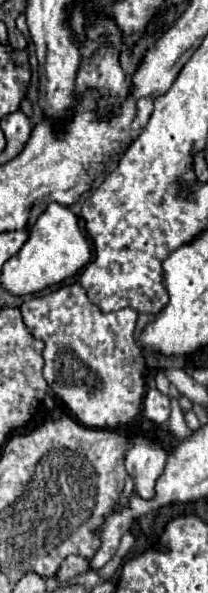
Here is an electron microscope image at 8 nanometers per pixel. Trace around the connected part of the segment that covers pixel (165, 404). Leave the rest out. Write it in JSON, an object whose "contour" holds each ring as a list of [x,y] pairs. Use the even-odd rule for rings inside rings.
{"contour":[[[148,390],[144,398],[144,416],[156,424],[164,424],[170,416],[170,398],[158,390]]]}

